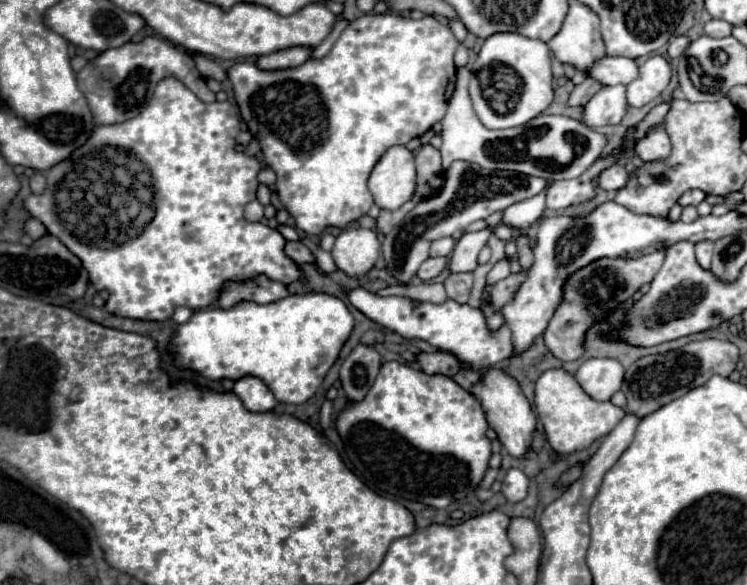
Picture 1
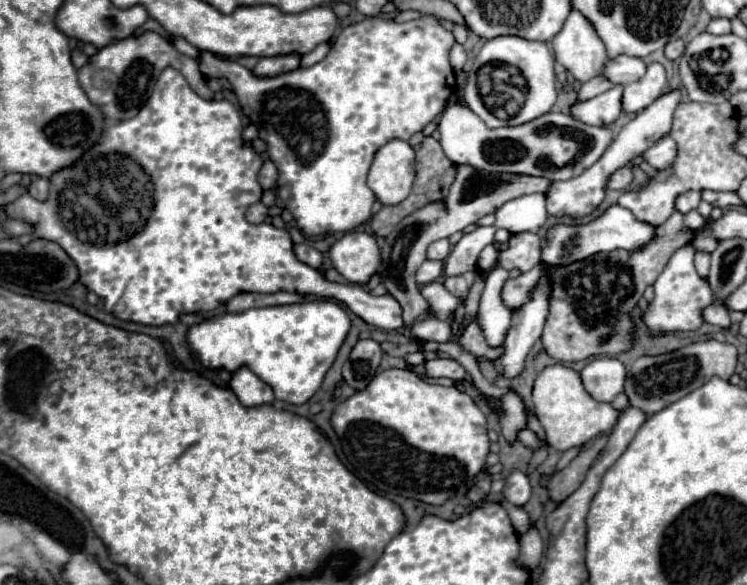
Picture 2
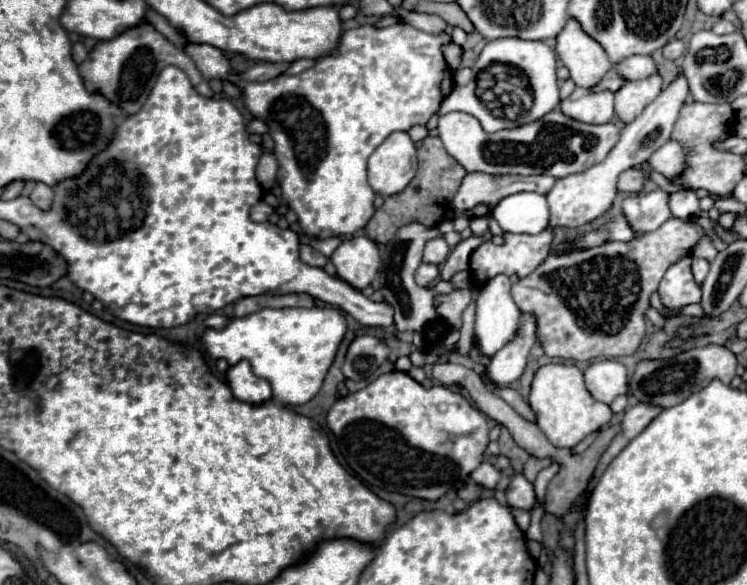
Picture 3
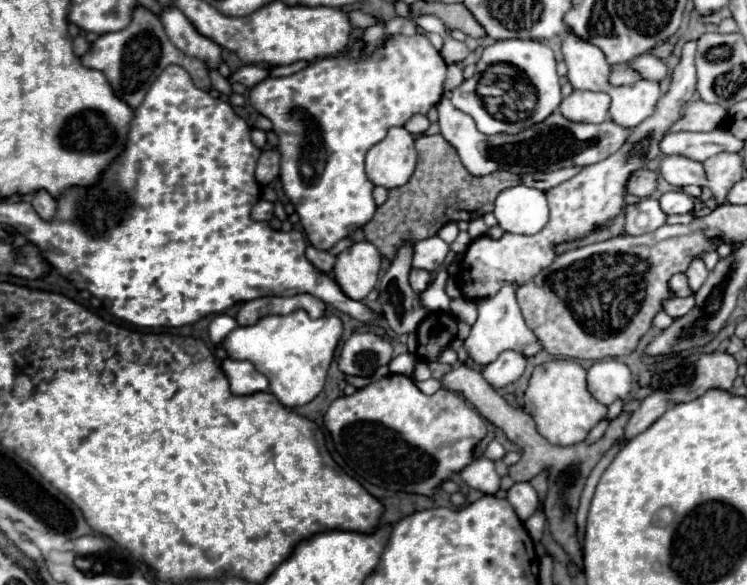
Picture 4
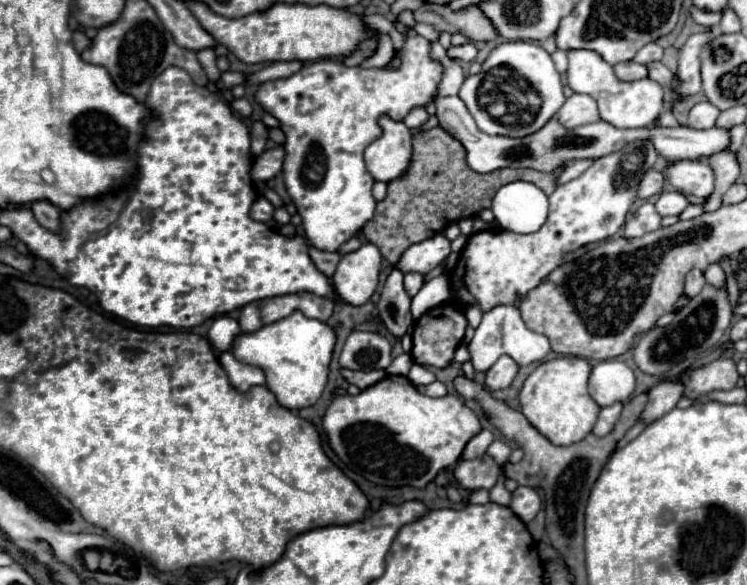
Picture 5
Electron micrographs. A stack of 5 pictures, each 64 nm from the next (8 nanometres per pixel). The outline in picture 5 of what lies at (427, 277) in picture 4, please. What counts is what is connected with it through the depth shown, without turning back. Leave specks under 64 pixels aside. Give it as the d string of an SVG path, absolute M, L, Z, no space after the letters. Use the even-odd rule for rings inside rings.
M408 272L406 278L404 278L404 286L406 286L406 292L410 296L416 296L418 290L422 288L424 284L424 274L416 274L416 272Z

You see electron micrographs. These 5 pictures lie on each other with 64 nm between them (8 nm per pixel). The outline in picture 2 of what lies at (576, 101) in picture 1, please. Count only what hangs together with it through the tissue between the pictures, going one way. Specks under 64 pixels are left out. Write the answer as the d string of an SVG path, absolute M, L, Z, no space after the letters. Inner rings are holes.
M596 76L596 78L592 78L592 80L588 80L588 82L584 82L582 86L580 86L580 90L578 90L578 100L590 100L590 98L594 98L594 96L598 96L600 92L606 92L608 88L612 88L614 84L608 84L608 80L604 80L602 76Z

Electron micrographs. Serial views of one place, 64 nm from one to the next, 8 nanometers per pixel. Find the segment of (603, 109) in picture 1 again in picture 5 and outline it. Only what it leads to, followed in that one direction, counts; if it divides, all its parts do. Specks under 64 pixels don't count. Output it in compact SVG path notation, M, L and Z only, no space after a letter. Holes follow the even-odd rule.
M572 94L566 98L562 108L558 110L560 122L568 124L568 128L576 128L582 124L592 124L600 120L598 102L588 94Z

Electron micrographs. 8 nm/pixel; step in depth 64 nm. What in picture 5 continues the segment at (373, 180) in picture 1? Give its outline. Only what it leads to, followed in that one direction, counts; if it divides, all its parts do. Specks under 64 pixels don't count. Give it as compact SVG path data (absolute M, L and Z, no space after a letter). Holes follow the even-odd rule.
M388 116L380 118L380 126L384 128L384 136L366 148L364 158L370 176L388 184L402 178L410 168L412 130L408 130L404 122L388 120Z

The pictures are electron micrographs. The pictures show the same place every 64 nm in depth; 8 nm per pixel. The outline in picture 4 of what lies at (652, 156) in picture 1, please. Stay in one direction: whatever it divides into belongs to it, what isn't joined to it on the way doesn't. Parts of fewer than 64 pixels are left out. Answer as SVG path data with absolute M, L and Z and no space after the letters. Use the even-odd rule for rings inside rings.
M670 154L670 156L662 156L658 164L658 172L664 180L668 180L674 186L694 184L702 188L702 194L708 194L708 188L702 186L704 168L700 168L700 162L694 162L680 154Z

